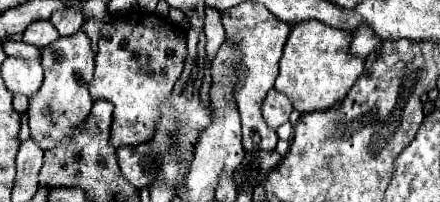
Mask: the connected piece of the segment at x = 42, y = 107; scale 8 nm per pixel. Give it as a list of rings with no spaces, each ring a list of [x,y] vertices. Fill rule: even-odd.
[[[76,32],[74,36],[58,38],[56,44],[42,48],[42,66],[44,66],[44,82],[36,94],[30,96],[28,106],[28,122],[30,122],[30,138],[36,142],[40,150],[54,148],[70,130],[80,126],[88,116],[94,100],[88,92],[88,84],[94,74],[94,56],[90,48],[88,36],[84,32]]]

